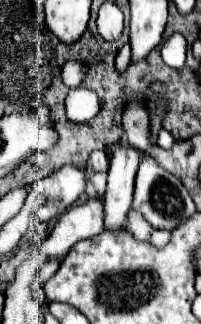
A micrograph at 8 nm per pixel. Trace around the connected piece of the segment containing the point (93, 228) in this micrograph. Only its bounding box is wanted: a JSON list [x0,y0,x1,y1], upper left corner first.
[41,196,103,258]

